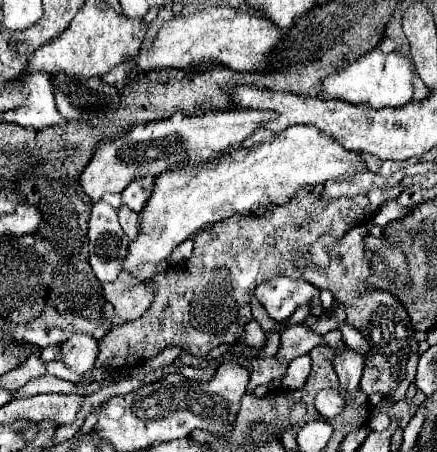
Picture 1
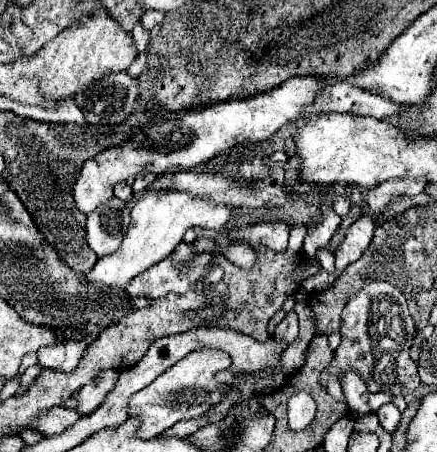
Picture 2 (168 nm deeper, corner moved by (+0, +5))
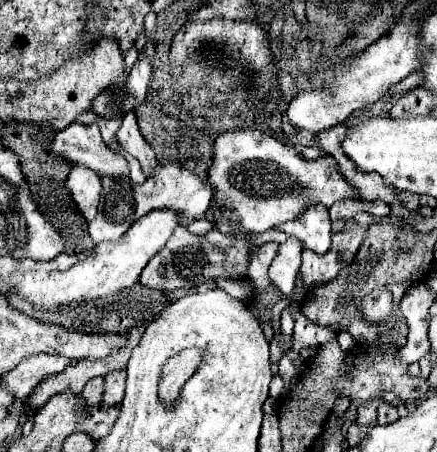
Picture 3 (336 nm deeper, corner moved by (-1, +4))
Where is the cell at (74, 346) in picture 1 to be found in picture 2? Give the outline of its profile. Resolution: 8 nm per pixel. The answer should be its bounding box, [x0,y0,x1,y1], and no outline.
[37,339,87,371]

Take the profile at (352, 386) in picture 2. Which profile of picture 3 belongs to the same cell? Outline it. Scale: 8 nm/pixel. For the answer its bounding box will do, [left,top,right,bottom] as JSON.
[356,400,380,426]

